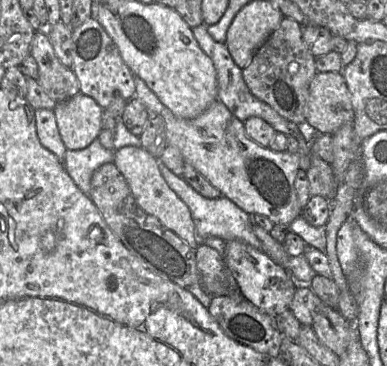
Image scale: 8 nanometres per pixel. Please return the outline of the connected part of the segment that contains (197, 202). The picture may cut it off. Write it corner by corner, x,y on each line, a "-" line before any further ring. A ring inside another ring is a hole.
159,161
158,165
168,186
190,209
199,242
203,242
209,237
218,237
225,241
241,240
262,251
262,244
253,232
252,218
248,213
227,197
209,199
201,196
182,177
175,175
163,163

